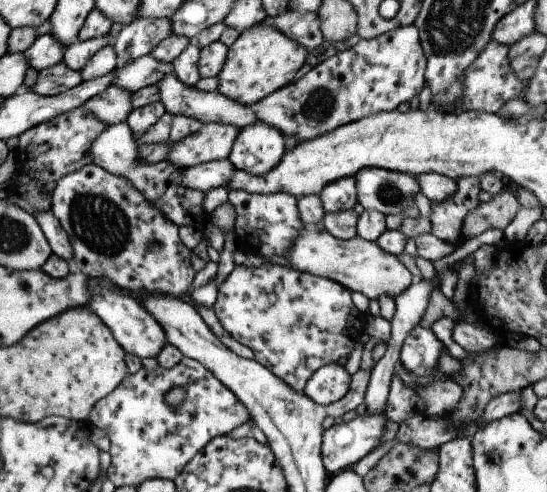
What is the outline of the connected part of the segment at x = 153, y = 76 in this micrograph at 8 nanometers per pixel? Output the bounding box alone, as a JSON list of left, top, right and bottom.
[111,54,173,92]

